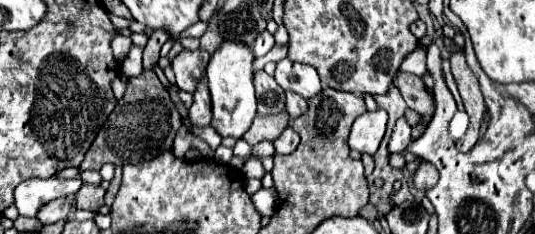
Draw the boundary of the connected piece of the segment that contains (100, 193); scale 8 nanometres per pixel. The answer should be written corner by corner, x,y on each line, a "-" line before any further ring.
83,183
83,187
79,189
79,193
75,195
77,209
89,209
89,211
97,211
103,205
103,197
105,197
105,189
101,185
89,185

